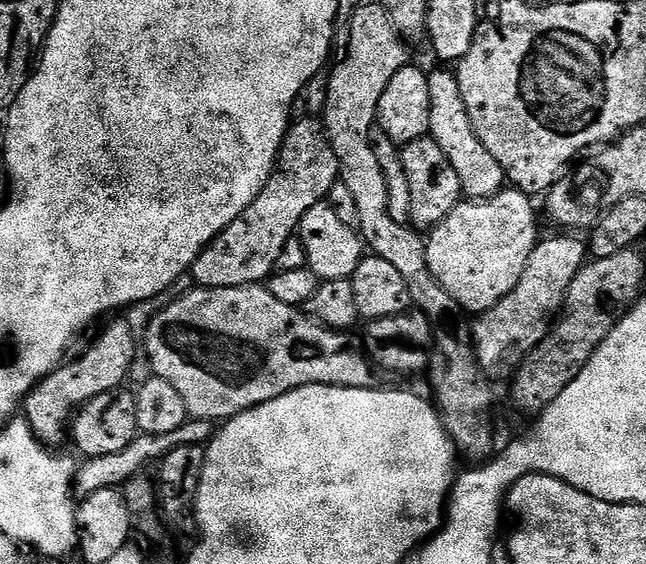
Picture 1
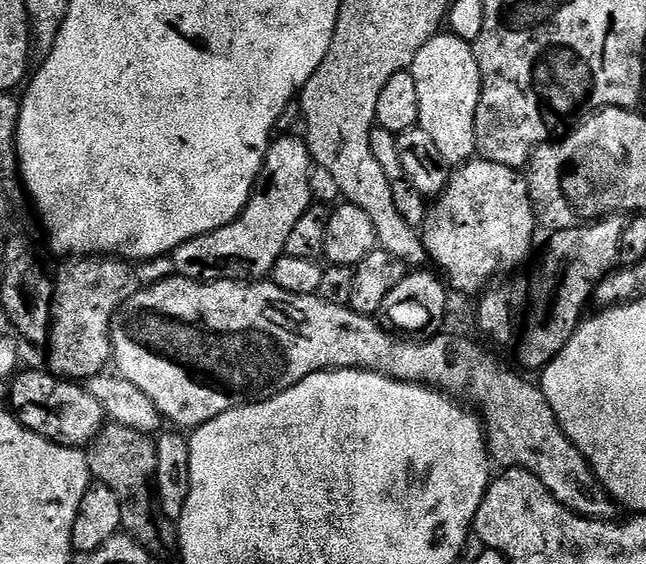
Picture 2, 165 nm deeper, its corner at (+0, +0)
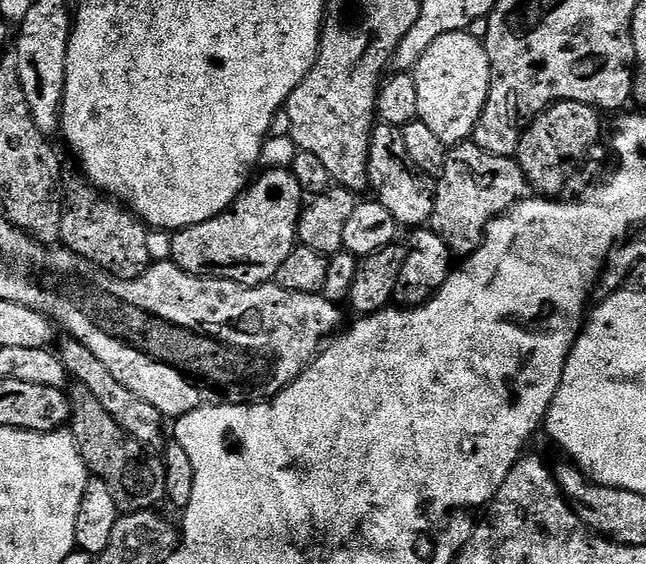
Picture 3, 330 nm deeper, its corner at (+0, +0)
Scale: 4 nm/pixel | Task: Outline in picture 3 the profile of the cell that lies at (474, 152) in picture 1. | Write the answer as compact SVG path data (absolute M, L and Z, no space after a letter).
M467 30L463 32L447 32L442 34L422 54L411 73L414 86L418 90L418 118L426 122L426 127L431 130L442 142L455 146L472 140L472 132L476 129L478 118L486 106L486 98L490 90L490 58L486 54L484 45L478 38L472 37Z

